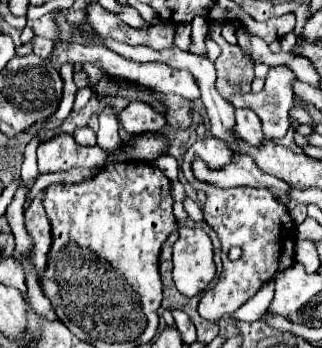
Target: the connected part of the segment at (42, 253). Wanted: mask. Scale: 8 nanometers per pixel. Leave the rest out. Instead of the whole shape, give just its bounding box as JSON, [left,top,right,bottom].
[24,193,50,271]

